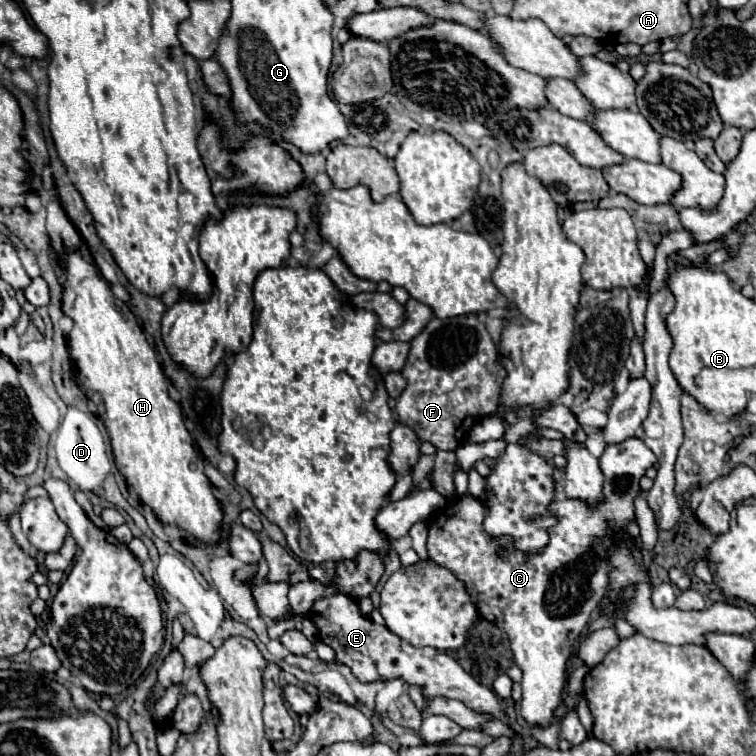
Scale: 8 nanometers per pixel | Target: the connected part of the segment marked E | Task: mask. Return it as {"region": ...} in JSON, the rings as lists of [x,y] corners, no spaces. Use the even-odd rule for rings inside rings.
{"region":[[[342,594],[320,598],[310,610],[310,620],[318,626],[320,640],[334,648],[336,660],[350,666],[360,682],[404,678],[408,684],[422,686],[424,698],[456,698],[472,710],[482,710],[482,714],[494,714],[494,720],[500,720],[510,726],[500,698],[490,688],[478,684],[468,672],[464,672],[452,656],[434,648],[410,646],[410,642],[392,634],[386,626],[378,626],[370,618],[362,616],[356,600]]]}

